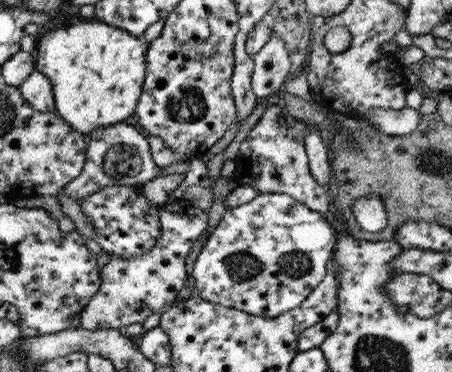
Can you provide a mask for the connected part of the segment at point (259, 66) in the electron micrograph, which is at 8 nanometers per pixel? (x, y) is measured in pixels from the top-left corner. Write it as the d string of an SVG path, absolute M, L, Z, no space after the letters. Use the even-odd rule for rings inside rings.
M272 31L268 42L253 57L251 88L259 99L273 95L284 86L291 60L284 40Z

